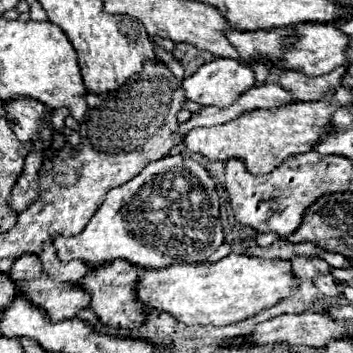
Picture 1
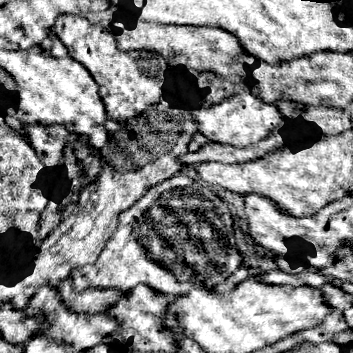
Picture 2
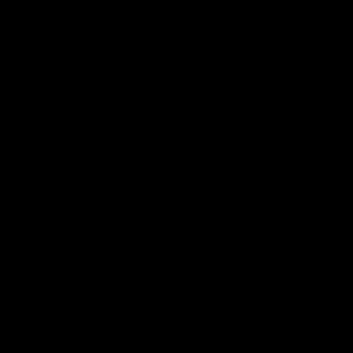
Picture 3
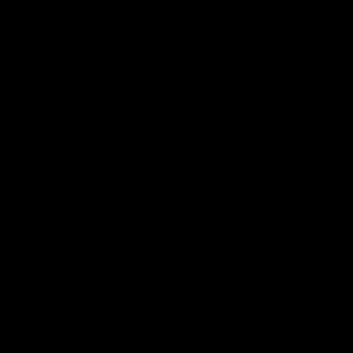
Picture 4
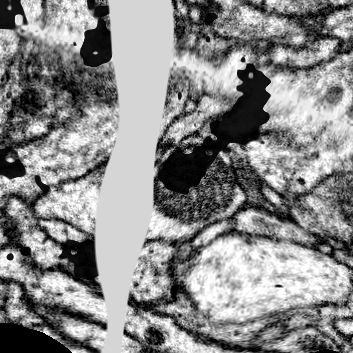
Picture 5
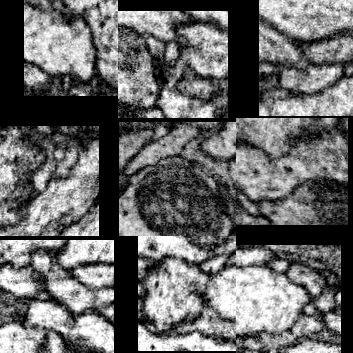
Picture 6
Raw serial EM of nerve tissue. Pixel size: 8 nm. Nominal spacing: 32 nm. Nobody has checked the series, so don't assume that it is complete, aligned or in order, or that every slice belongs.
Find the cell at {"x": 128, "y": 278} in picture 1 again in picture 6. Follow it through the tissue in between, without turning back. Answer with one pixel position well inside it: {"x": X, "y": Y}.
{"x": 173, "y": 292}

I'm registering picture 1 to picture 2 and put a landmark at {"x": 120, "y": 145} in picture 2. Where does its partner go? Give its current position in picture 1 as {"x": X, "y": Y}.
{"x": 104, "y": 125}

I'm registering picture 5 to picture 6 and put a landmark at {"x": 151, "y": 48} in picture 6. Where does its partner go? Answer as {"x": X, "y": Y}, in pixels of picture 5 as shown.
{"x": 178, "y": 4}

